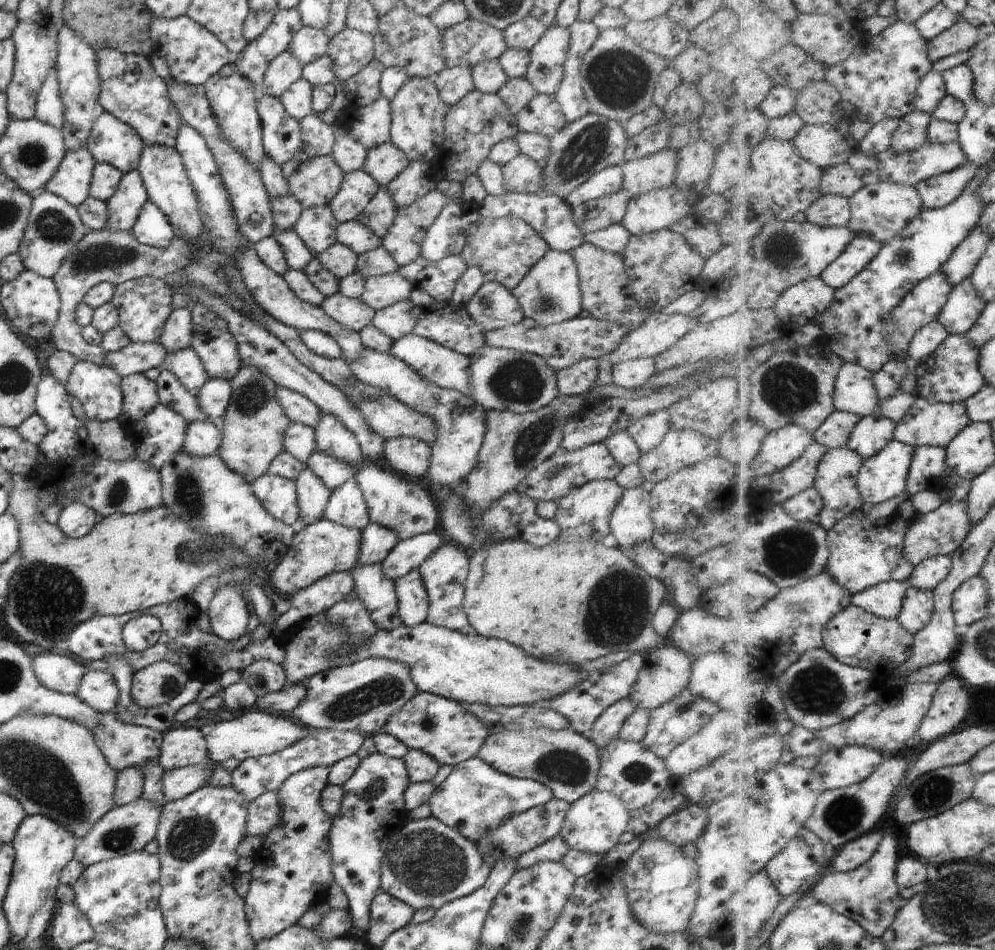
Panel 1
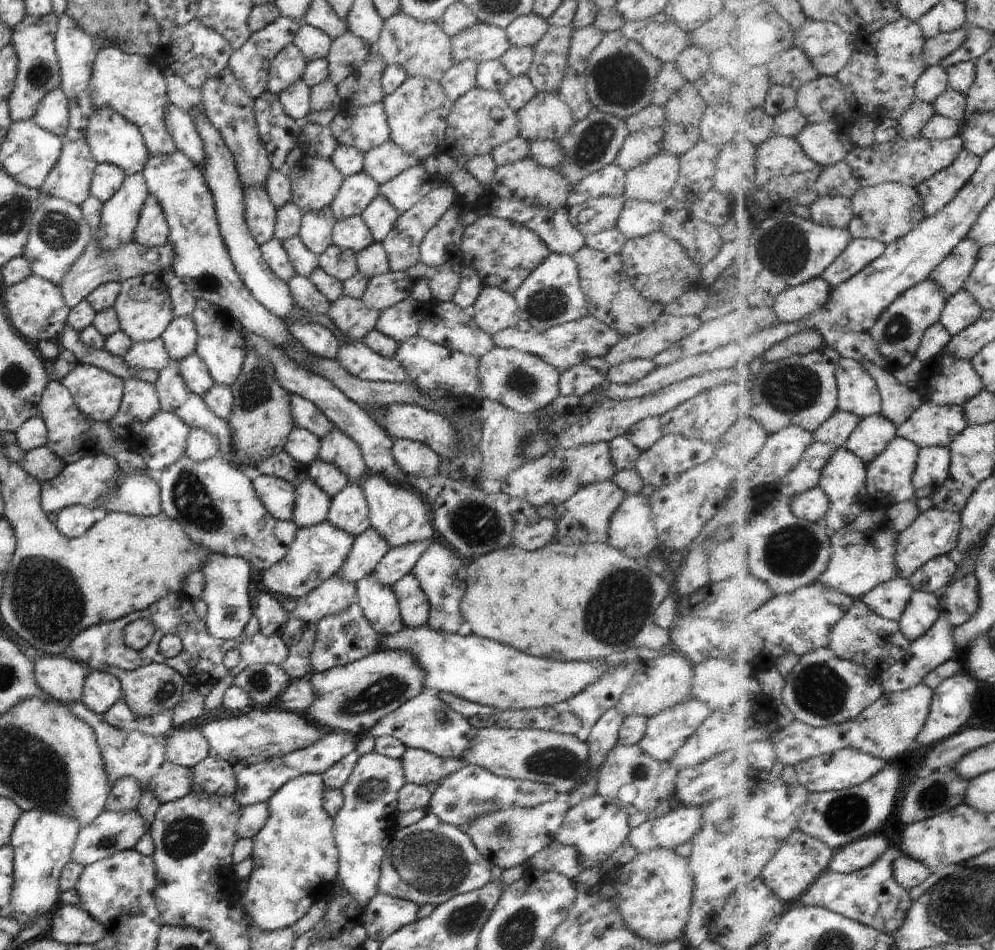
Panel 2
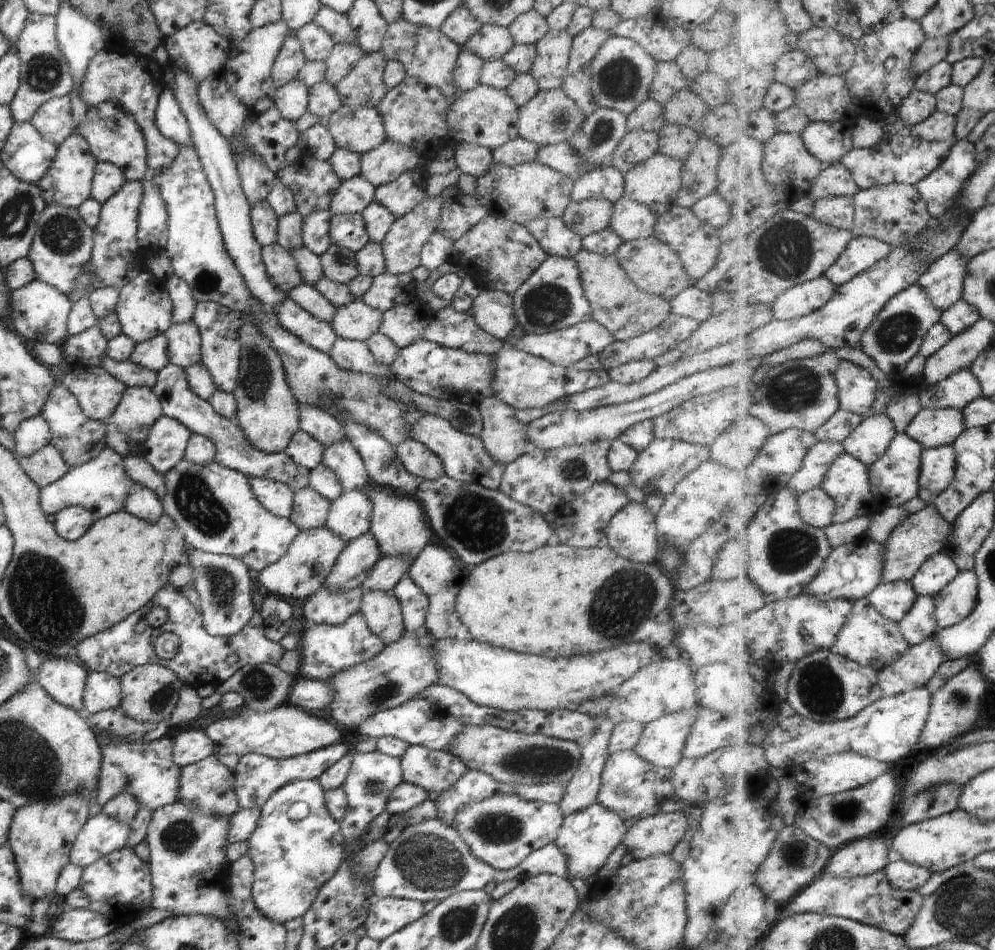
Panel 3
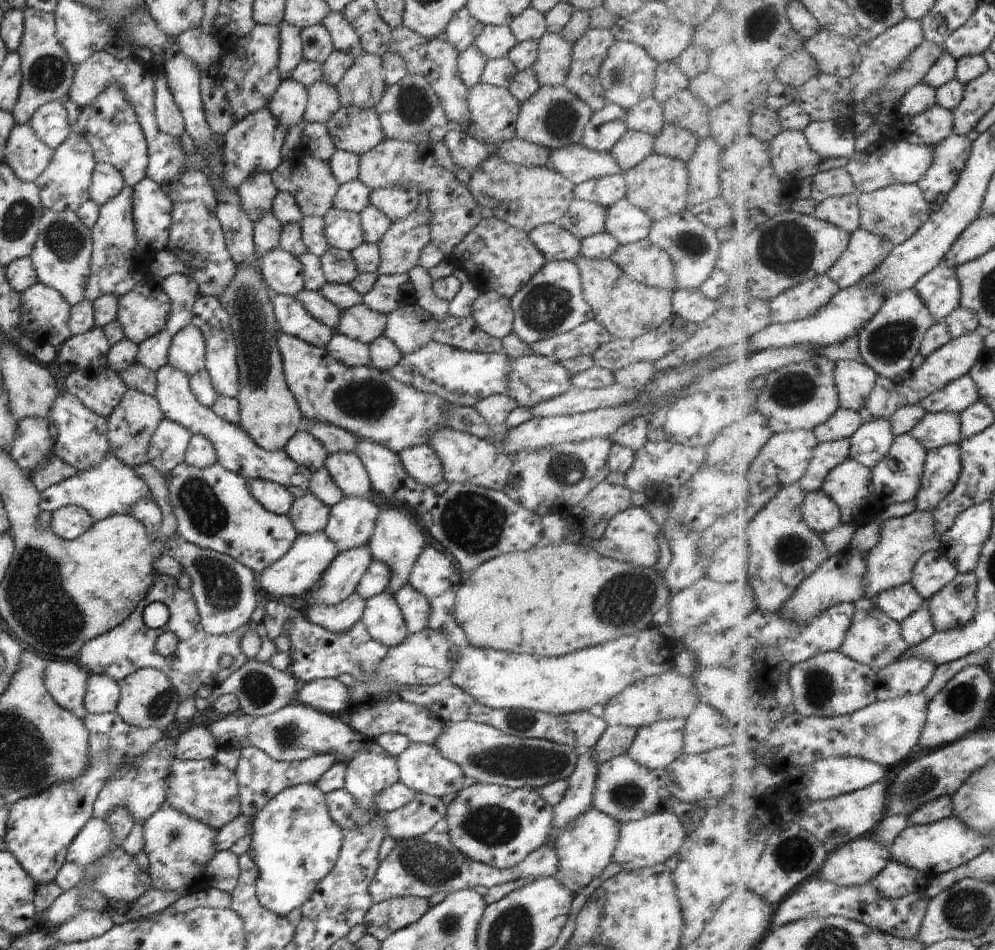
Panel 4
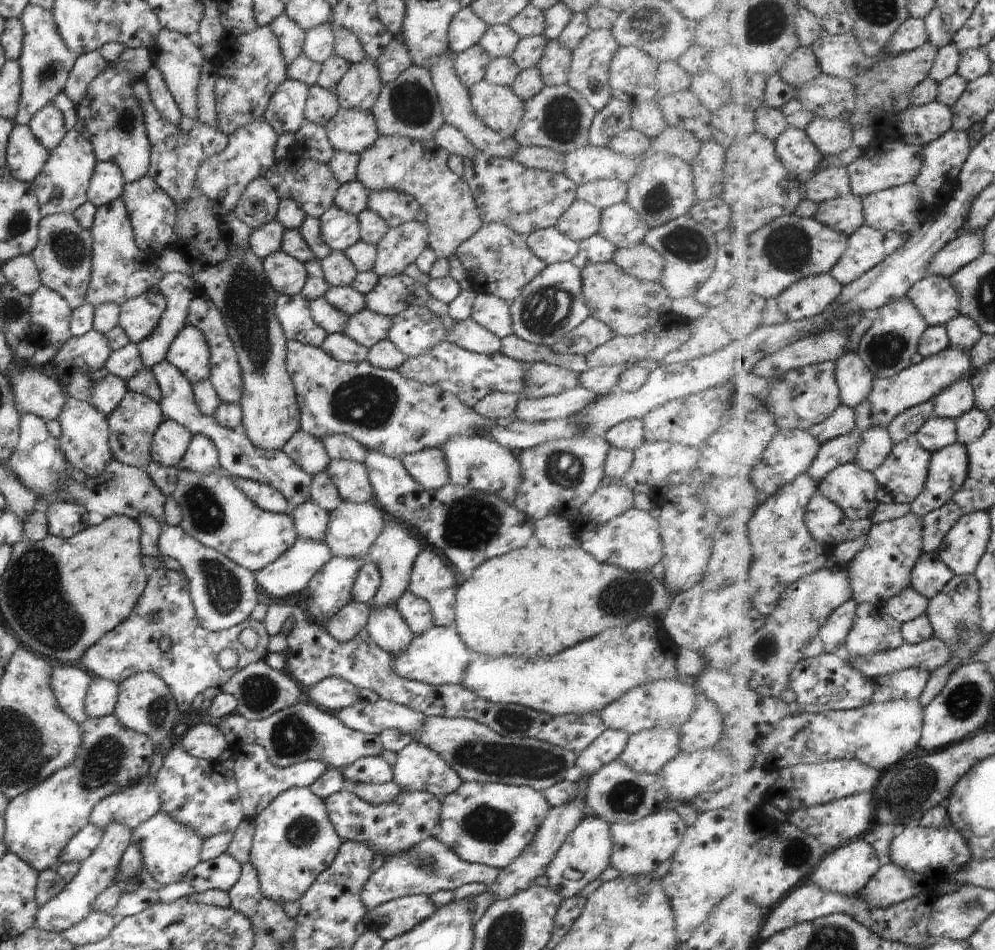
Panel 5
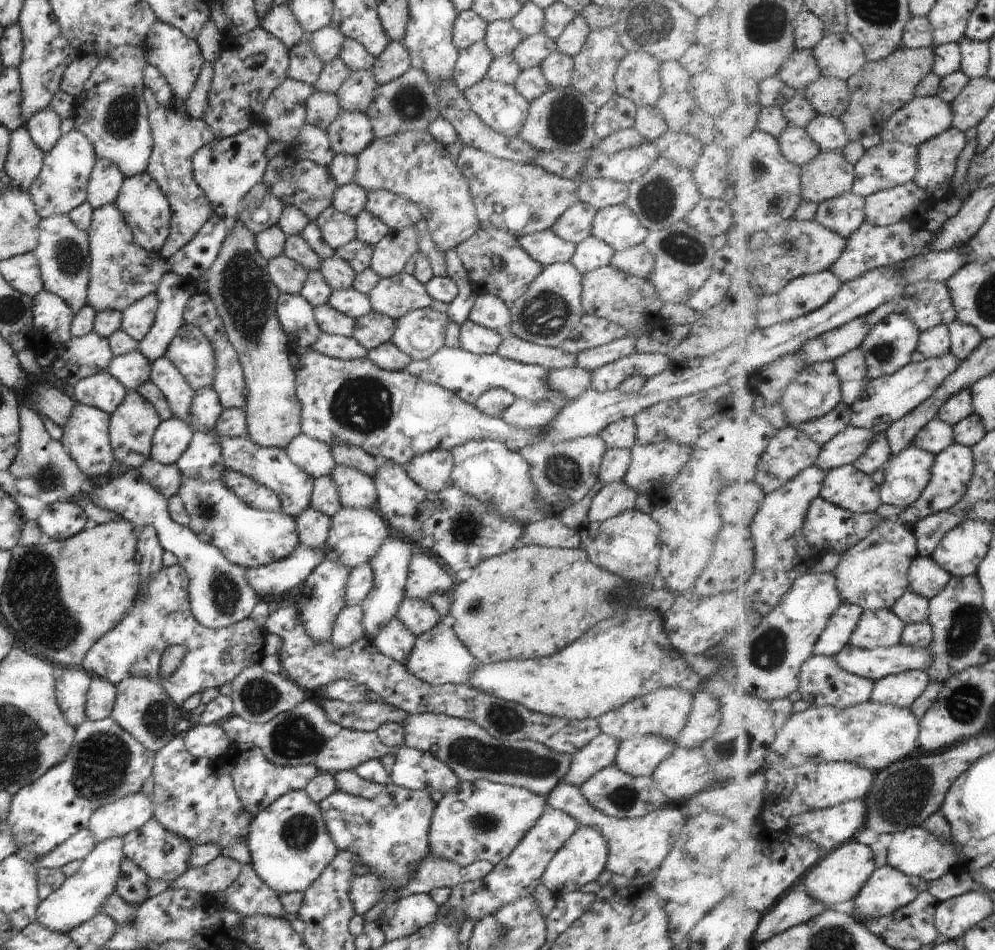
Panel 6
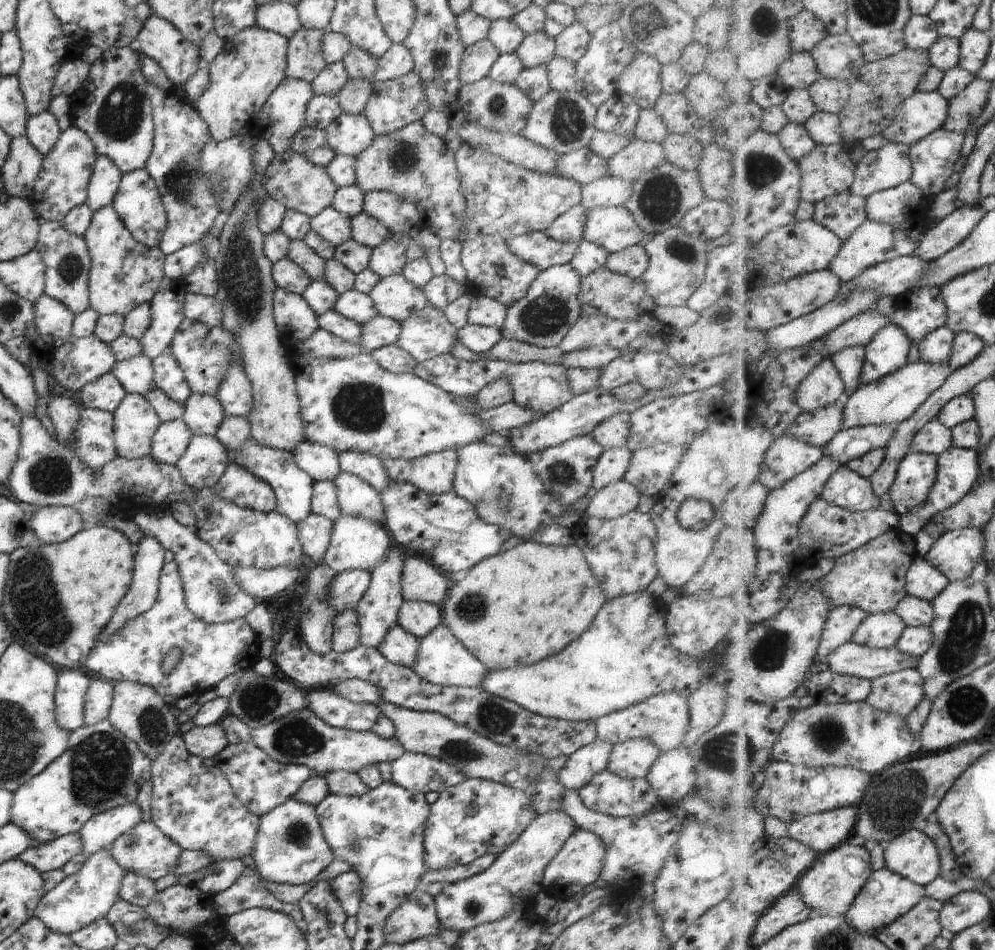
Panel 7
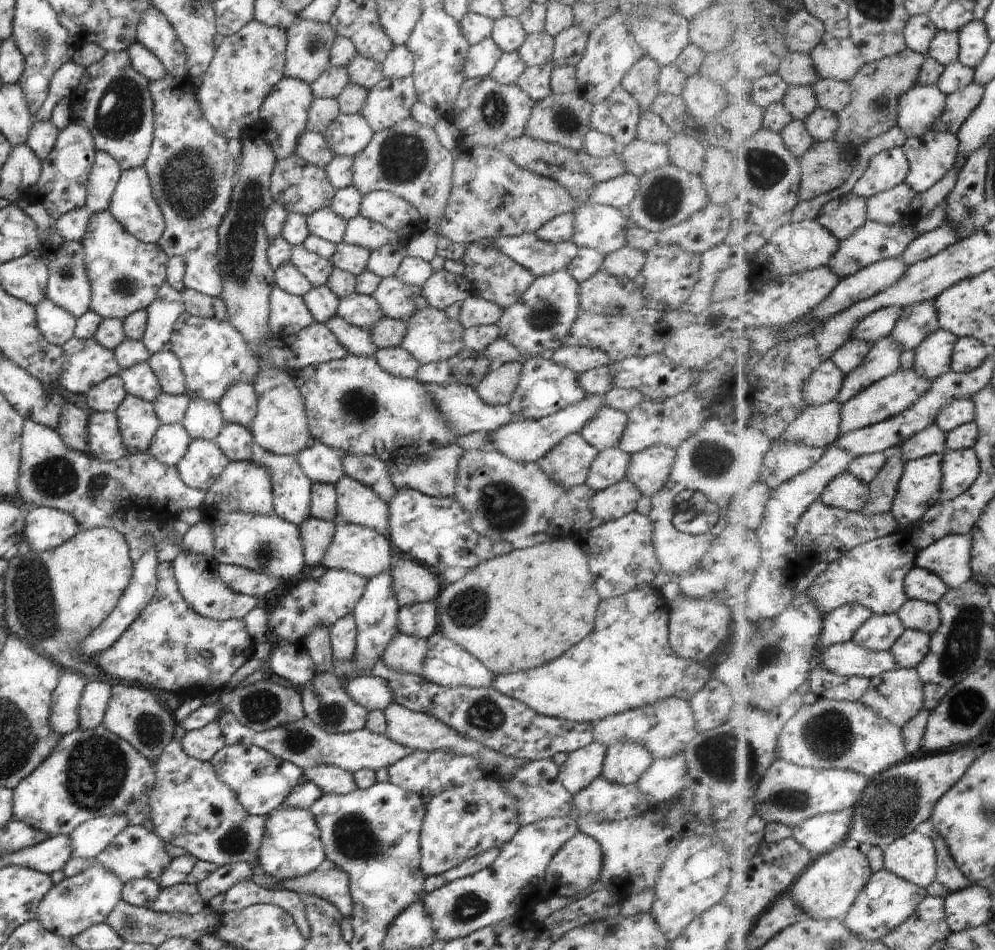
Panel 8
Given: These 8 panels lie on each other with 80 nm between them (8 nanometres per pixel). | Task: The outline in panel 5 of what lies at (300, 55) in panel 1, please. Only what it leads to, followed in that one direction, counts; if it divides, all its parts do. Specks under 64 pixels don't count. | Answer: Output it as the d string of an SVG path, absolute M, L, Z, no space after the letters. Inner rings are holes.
M329 23L305 31L303 53L321 65L335 54L335 36Z

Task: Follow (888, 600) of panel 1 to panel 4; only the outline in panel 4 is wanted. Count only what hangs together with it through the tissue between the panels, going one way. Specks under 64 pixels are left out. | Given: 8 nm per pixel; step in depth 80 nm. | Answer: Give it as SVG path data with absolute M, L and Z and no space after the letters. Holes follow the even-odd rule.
M911 582L892 590L884 590L875 602L890 618L904 623L914 612L918 612L924 606L926 600Z

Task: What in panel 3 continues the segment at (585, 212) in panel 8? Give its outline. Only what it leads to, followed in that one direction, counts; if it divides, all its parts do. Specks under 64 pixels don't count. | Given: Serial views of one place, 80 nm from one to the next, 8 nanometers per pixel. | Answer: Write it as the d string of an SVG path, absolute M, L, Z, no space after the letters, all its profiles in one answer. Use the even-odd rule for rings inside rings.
M623 197L614 203L609 228L614 230L624 243L653 236L656 222L658 214L654 214L648 206Z

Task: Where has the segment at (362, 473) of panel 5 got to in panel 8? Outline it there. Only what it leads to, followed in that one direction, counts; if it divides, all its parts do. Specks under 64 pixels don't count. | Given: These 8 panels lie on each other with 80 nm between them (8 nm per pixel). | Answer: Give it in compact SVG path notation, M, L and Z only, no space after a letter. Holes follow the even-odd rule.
M342 477L335 484L337 494L337 516L334 524L350 523L374 529L378 534L388 538L391 530L388 505L371 489L350 477Z

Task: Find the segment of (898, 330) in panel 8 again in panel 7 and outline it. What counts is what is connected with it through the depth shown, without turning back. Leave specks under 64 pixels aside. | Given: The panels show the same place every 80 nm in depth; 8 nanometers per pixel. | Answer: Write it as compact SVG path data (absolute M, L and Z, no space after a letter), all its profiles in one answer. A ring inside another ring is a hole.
M934 287L914 288L898 302L893 322L914 344L920 344L935 330L947 324L948 305L942 289Z

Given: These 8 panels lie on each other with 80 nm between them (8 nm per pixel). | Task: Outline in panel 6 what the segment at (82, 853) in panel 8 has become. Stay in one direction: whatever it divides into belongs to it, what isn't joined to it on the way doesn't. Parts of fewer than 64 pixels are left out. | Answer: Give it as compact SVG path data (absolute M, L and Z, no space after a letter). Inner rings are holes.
M141 792L98 807L90 817L90 832L94 844L110 837L123 837L126 833L140 828L153 817L153 804Z

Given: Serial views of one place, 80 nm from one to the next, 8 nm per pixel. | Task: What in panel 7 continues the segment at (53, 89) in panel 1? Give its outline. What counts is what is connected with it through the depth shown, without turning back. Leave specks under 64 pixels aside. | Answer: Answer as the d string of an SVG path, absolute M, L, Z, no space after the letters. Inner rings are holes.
M50 111L29 115L26 138L42 156L47 155L54 148L60 133L59 124Z

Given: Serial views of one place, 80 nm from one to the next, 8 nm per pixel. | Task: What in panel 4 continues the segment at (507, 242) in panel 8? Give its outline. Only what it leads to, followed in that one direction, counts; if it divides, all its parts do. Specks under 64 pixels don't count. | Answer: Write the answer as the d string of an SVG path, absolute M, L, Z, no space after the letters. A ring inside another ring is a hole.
M558 223L536 226L529 236L546 261L575 261L580 255L581 240Z

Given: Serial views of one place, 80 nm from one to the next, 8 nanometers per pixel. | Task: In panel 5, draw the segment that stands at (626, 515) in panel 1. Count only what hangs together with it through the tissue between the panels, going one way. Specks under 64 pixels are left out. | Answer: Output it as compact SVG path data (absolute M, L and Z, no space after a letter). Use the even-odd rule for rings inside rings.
M636 508L628 509L603 525L578 532L578 539L580 546L590 552L598 562L635 573L650 571L654 564L661 562L664 554L657 519L650 513Z

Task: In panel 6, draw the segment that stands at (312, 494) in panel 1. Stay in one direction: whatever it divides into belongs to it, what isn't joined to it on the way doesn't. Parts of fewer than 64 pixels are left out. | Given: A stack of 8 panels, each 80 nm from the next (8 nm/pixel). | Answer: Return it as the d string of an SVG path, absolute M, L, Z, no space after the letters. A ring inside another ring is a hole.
M310 506L295 518L299 542L314 550L326 546L331 529L331 518Z

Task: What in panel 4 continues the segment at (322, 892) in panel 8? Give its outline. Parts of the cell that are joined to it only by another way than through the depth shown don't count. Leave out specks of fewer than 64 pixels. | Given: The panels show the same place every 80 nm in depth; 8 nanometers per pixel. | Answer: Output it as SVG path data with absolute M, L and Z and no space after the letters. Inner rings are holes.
M434 829L413 839L402 839L379 863L374 880L369 886L369 895L373 903L381 903L391 898L422 897L430 898L440 892L455 892L471 889L474 886L498 886L510 880L526 876L552 877L558 870L558 857L554 846L542 846L531 852L520 864L509 869L497 869L488 864L469 859L459 851L448 833L438 833Z

